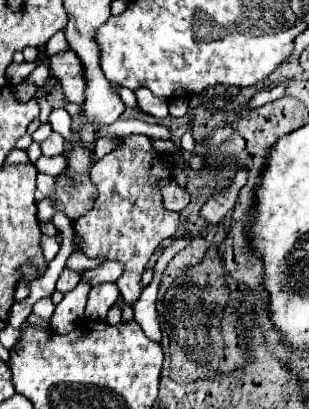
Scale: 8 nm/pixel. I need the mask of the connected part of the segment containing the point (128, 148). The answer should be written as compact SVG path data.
M126 135L126 137L112 137L112 141L114 141L114 149L110 153L106 153L100 161L96 161L94 167L90 169L90 179L96 187L96 199L94 199L92 209L74 221L74 229L76 229L76 239L80 245L80 251L86 257L90 257L90 259L102 257L104 261L118 261L124 267L124 273L116 281L116 285L118 285L120 293L124 295L126 303L134 303L142 291L140 289L140 277L144 273L144 267L146 267L150 255L156 251L156 247L160 245L162 239L172 237L178 231L180 213L168 211L164 207L162 189L172 183L172 171L174 169L164 159L164 155L154 149L152 137L148 137L148 135Z

